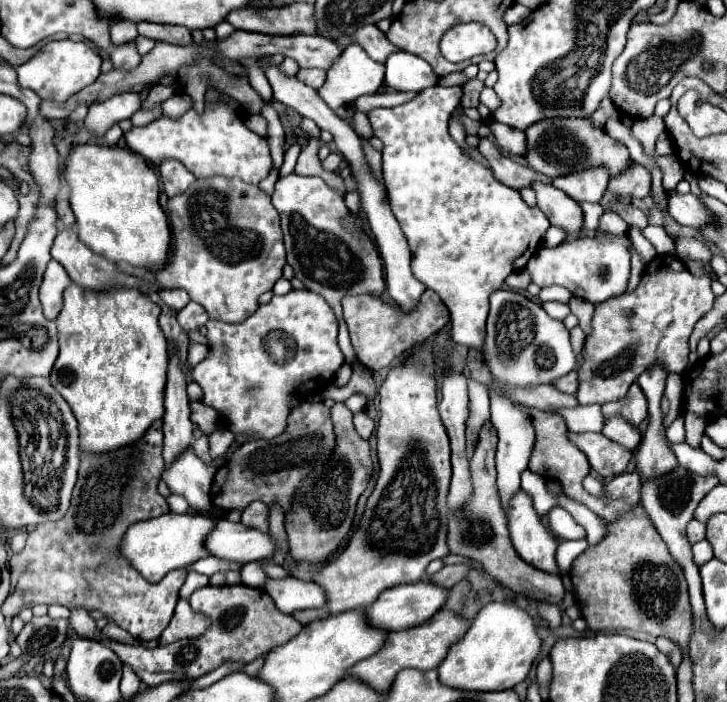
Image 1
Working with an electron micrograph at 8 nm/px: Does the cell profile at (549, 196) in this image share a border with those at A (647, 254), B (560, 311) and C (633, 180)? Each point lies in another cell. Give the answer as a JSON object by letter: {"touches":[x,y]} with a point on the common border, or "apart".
{"A":"apart","B":"apart","C":"apart"}

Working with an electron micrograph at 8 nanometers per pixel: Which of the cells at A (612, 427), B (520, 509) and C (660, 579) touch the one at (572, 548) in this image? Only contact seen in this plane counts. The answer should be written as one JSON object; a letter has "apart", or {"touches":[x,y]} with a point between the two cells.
{"A":"apart","B":{"touches":[556,559]},"C":{"touches":[575,557]}}

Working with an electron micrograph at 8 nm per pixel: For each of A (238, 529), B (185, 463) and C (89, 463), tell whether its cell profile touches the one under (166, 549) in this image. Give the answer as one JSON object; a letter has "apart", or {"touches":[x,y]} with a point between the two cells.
{"A":{"touches":[207,535]},"B":{"touches":[199,512]},"C":{"touches":[130,562]}}

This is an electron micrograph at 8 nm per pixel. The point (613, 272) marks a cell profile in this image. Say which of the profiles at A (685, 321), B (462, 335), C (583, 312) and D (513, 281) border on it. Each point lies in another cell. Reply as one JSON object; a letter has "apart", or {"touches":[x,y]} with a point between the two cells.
{"A":{"touches":[610,297]},"B":{"touches":[532,256]},"C":{"touches":[583,299]},"D":{"touches":[529,274]}}

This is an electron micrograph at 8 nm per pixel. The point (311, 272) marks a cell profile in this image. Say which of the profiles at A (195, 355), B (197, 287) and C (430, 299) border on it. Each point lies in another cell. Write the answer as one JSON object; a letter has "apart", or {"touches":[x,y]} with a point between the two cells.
{"A":"apart","B":{"touches":[280,228]},"C":{"touches":[346,322]}}

